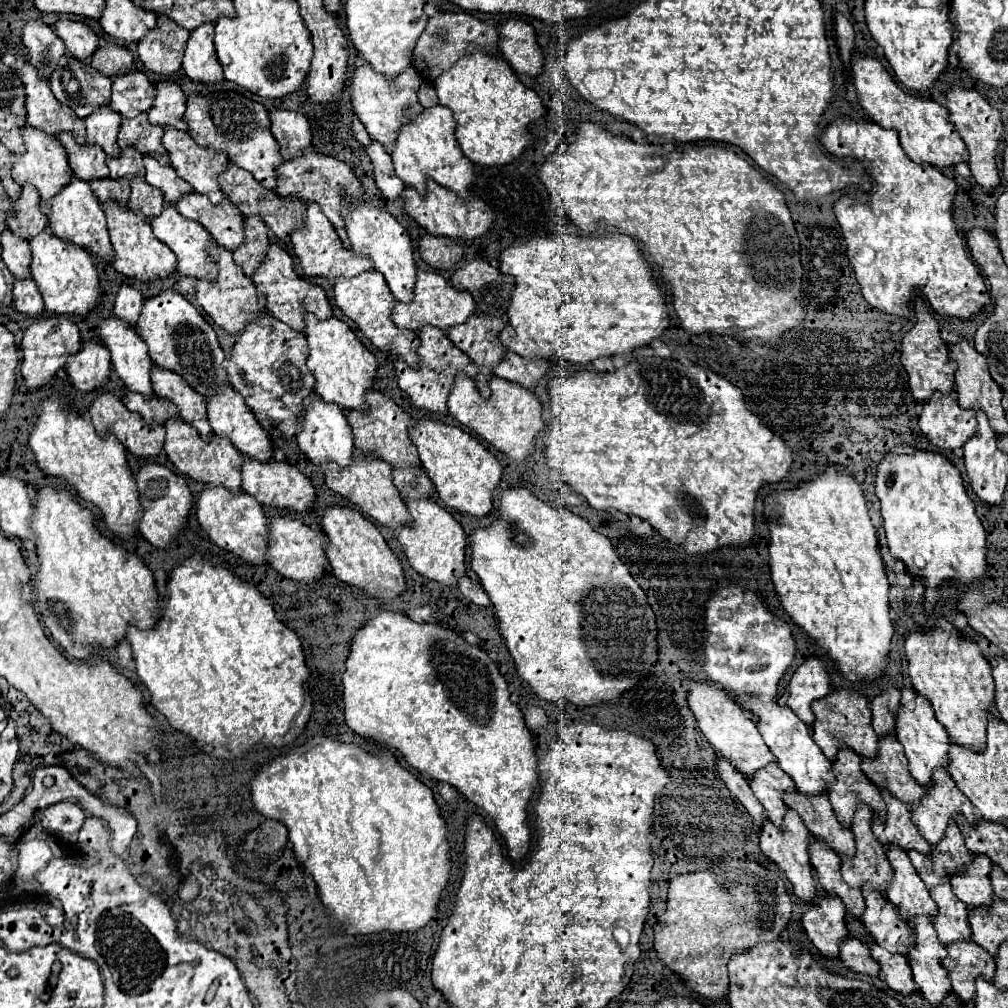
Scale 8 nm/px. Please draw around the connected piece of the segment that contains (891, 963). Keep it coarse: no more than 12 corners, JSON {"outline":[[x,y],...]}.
{"outline":[[870,944],[872,958],[880,964],[884,982],[892,990],[916,990],[904,954]]}

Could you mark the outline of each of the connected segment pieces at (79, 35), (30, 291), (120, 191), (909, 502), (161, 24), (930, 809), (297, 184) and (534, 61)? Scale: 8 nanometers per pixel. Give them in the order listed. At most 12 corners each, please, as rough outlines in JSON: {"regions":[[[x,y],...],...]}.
{"regions":[[[58,20],[56,34],[66,50],[86,60],[100,46],[98,36],[78,20]],[[14,278],[14,308],[26,316],[44,312],[34,278]],[[110,176],[90,180],[100,202],[126,206],[130,182]],[[896,444],[876,496],[892,556],[936,586],[986,576],[986,532],[946,456]],[[158,14],[136,44],[144,66],[158,74],[182,68],[188,30]],[[946,768],[910,814],[932,846],[946,822],[962,814],[978,822],[976,806],[958,790]],[[308,148],[278,166],[278,192],[318,202],[346,238],[340,192],[362,194],[347,163]],[[518,18],[498,28],[498,48],[516,74],[538,76],[542,50]]]}

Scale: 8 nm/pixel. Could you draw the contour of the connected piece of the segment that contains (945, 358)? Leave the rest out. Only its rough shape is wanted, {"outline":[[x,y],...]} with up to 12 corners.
{"outline":[[922,298],[902,336],[914,400],[954,390],[956,362]]}

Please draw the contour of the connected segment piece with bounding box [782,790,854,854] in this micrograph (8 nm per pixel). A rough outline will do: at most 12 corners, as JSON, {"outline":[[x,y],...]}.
{"outline":[[794,790],[782,800],[812,836],[838,854],[854,854],[854,834],[838,820],[828,794]]}

